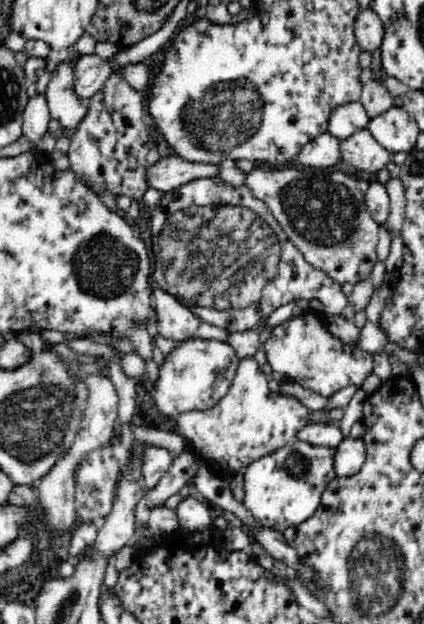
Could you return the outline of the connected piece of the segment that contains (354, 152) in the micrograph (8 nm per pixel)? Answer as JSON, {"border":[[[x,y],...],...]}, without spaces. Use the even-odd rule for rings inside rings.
{"border":[[[367,128],[358,130],[348,140],[340,140],[340,153],[342,159],[364,170],[371,178],[392,160],[392,153],[380,146]]]}

